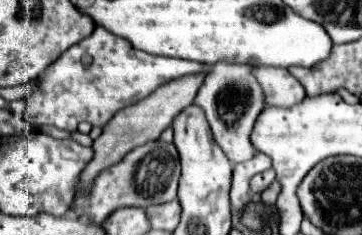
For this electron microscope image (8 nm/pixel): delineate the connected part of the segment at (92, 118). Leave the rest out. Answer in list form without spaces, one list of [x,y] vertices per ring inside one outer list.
[[[97,26],[89,38],[71,46],[43,72],[39,86],[27,96],[25,120],[35,126],[49,124],[69,132],[75,132],[79,122],[103,128],[119,110],[147,98],[169,80],[187,74],[207,74],[211,68],[209,64],[151,56],[133,48],[125,38]]]

